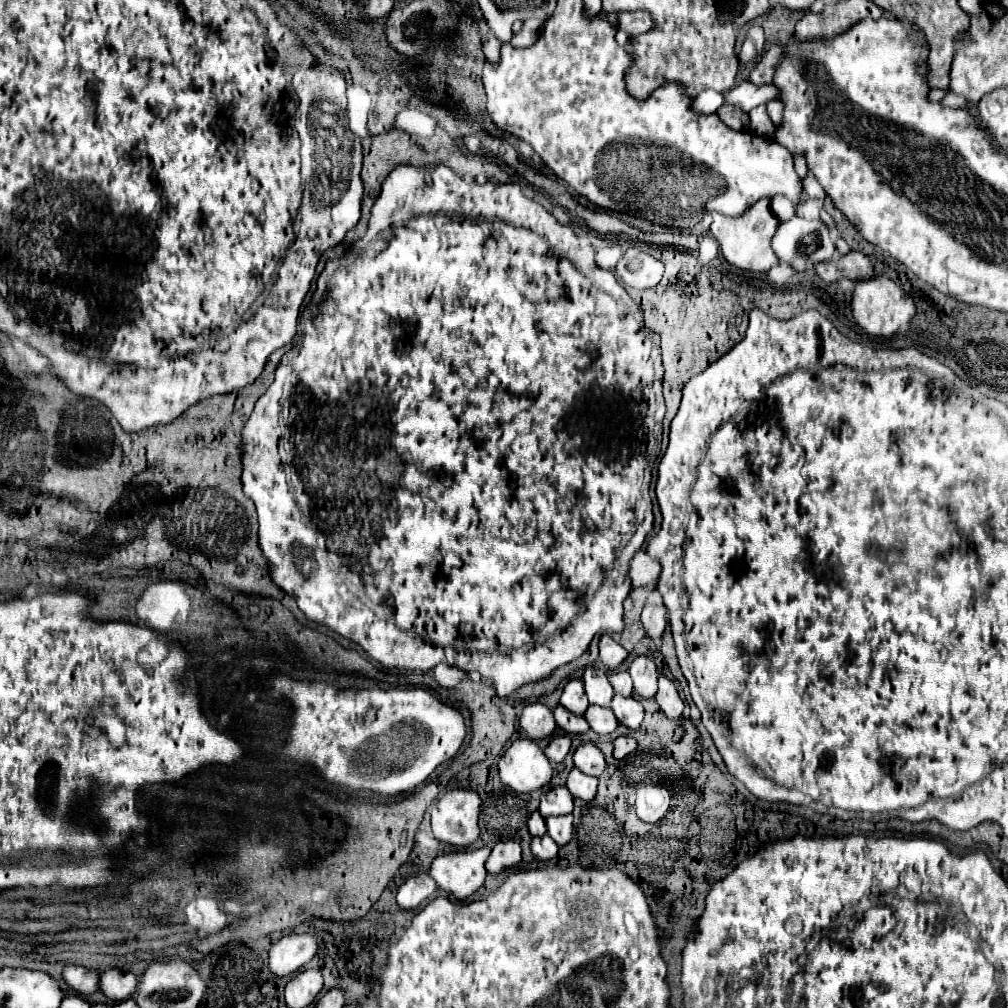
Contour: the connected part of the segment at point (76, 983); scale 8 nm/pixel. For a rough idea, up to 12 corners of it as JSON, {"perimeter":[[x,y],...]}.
{"perimeter":[[68,965],[62,979],[78,995],[98,987],[98,971]]}

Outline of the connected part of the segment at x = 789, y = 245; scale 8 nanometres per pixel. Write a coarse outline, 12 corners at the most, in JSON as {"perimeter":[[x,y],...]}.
{"perimeter":[[796,215],[778,227],[774,253],[796,271],[836,247],[820,219]]}

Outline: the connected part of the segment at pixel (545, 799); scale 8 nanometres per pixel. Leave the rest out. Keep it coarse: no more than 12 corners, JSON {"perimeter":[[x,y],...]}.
{"perimeter":[[566,787],[542,795],[542,817],[570,815],[574,797]]}

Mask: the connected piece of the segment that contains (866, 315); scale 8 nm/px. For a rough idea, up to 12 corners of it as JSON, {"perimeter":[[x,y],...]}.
{"perimeter":[[888,277],[856,281],[852,315],[874,337],[892,337],[916,313]]}

